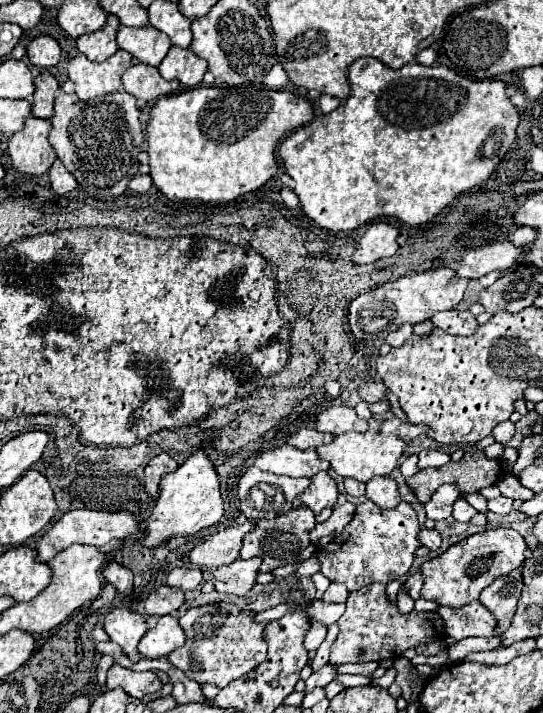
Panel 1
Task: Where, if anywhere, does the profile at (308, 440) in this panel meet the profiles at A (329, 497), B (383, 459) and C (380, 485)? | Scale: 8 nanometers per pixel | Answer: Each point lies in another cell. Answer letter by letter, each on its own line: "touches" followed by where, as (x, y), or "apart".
A: apart
B: touches (325, 444)
C: apart

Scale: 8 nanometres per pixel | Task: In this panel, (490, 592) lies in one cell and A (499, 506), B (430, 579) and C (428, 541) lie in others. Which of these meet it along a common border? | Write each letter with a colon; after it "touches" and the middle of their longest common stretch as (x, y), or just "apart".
A: apart
B: touches (497, 578)
C: apart

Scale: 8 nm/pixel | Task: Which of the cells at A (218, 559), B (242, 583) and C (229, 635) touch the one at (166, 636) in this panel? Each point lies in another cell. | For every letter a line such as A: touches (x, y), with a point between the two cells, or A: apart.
A: apart
B: apart
C: touches (184, 637)

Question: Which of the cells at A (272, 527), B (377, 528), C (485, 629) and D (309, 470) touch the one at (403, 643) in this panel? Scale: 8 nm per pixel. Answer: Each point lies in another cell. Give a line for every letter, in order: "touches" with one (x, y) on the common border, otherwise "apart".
A: apart
B: touches (367, 585)
C: touches (442, 621)
D: apart

